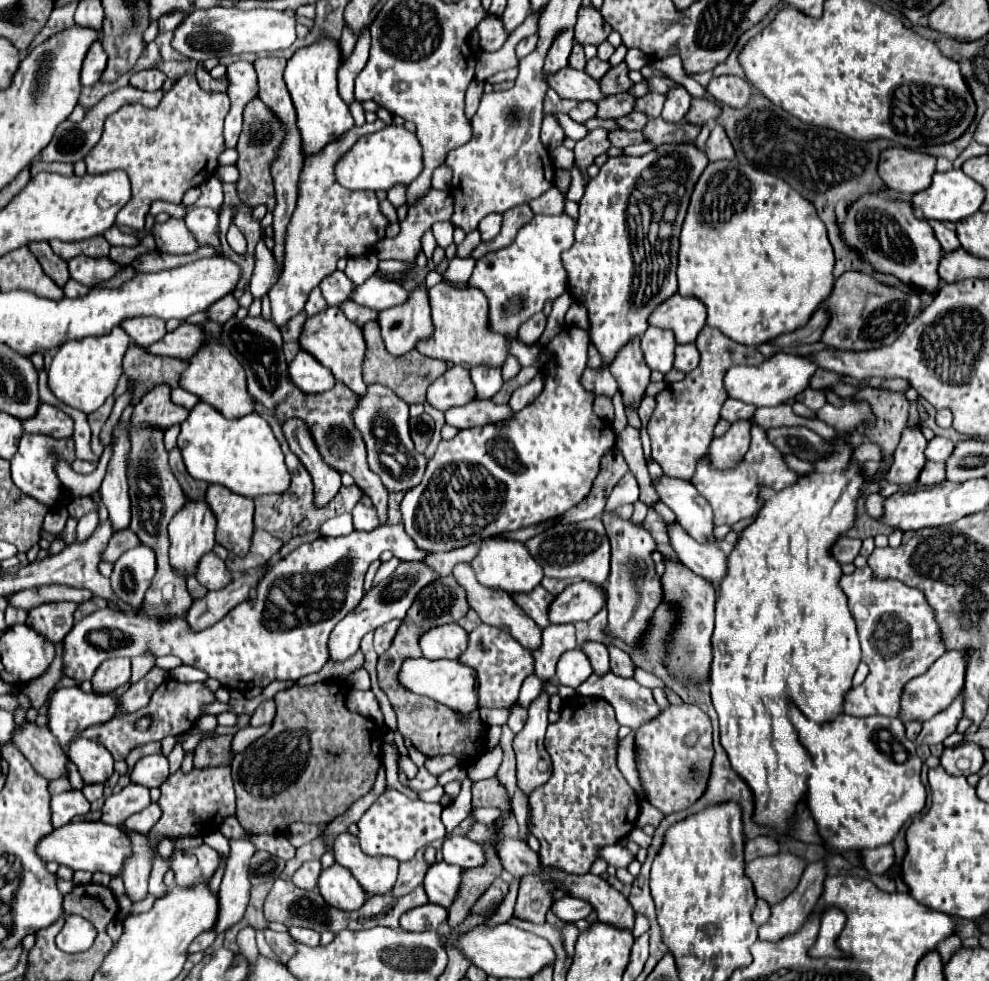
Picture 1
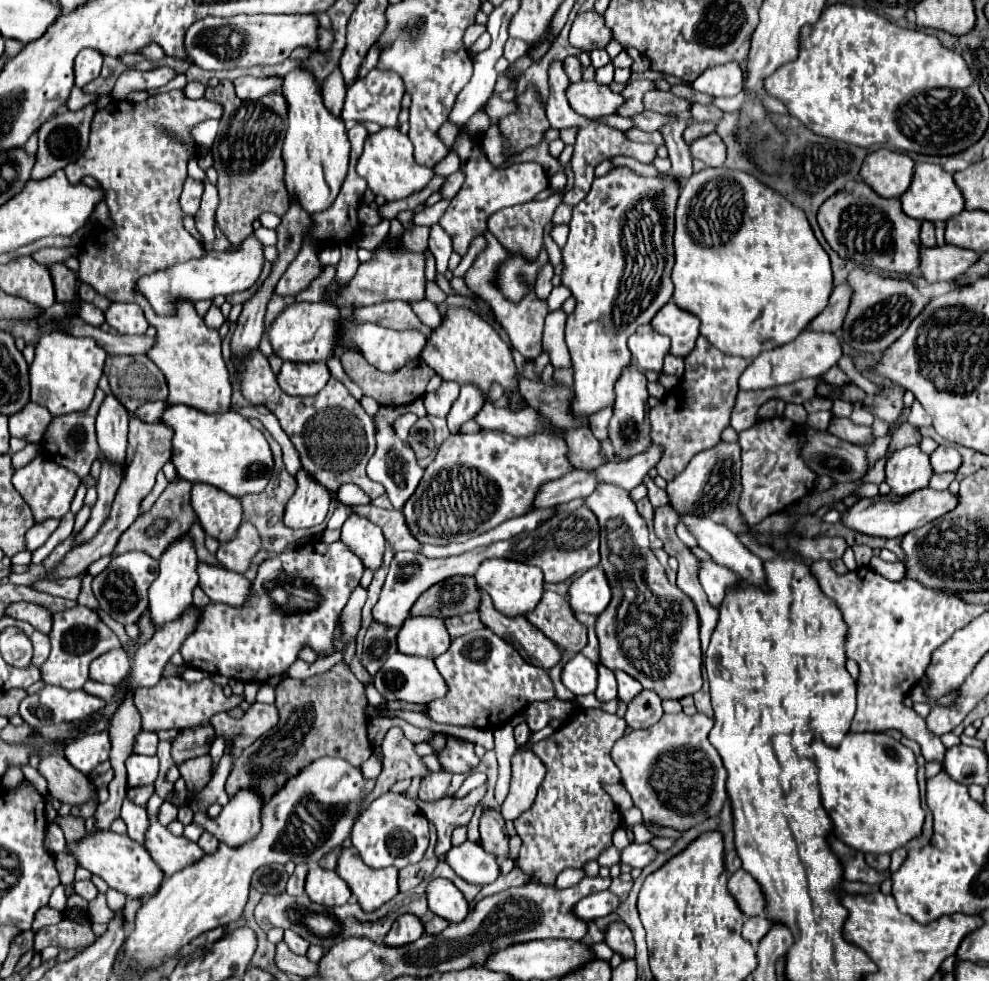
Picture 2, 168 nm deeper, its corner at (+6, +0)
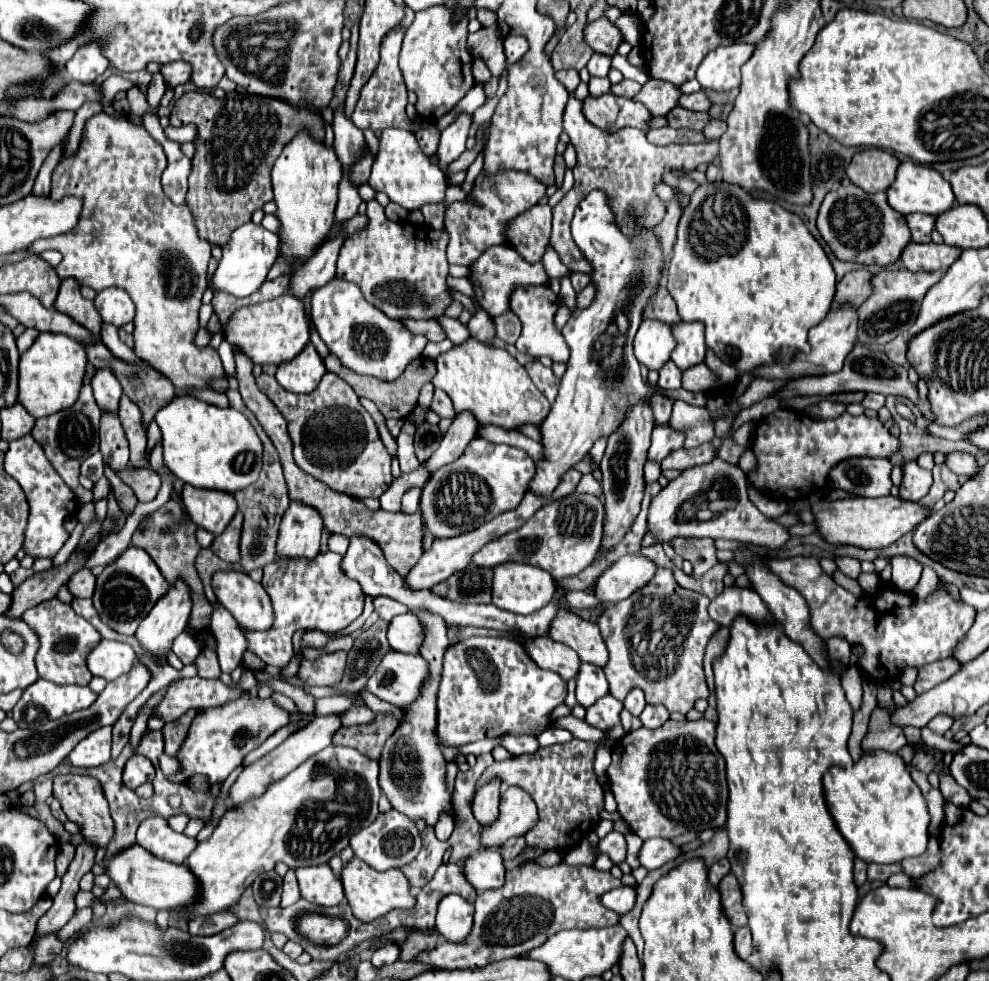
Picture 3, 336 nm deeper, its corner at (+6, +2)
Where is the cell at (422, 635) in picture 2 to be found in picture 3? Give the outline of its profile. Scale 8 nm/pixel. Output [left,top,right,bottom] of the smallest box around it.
[387,612,425,654]

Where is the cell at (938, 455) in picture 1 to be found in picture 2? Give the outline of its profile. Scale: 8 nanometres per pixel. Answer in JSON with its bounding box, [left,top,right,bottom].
[931,446,961,474]

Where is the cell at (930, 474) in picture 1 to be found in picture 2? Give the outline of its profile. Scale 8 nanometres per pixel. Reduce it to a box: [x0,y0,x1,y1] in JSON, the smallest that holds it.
[929,472,955,490]

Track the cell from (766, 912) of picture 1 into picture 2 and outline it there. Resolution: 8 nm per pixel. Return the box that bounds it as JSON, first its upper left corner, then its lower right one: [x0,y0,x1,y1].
[743,918,771,946]

